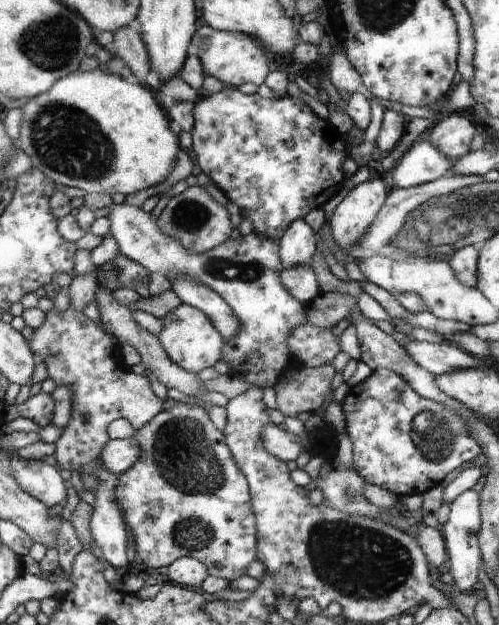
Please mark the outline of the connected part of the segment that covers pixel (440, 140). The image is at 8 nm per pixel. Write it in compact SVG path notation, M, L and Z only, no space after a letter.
M455 112L431 129L430 141L443 156L454 161L471 151L475 133L475 127L467 117Z

